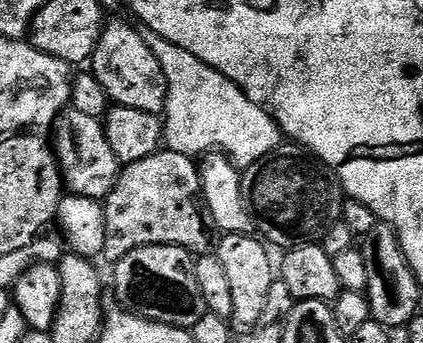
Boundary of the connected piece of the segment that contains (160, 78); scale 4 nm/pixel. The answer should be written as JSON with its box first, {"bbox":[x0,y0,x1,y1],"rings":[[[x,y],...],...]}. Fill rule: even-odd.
{"bbox":[92,23,166,116],"rings":[[[107,23],[103,27],[98,44],[94,47],[92,71],[114,104],[132,106],[132,110],[148,110],[148,114],[157,116],[165,113],[166,79],[162,67],[156,54],[148,50],[148,42],[140,38],[133,23],[131,25]]]}

